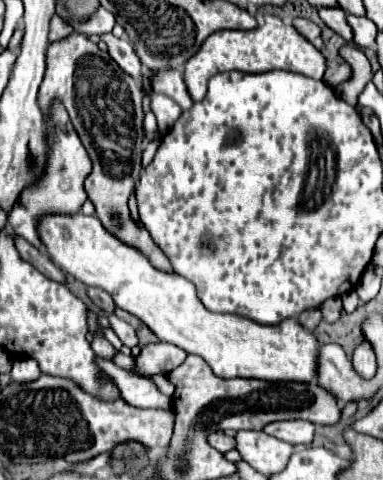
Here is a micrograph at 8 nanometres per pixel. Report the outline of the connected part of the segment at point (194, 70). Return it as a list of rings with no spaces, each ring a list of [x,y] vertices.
[[[266,16],[266,22],[254,30],[218,30],[214,32],[200,50],[186,62],[184,80],[188,86],[188,94],[194,102],[200,102],[206,94],[206,82],[226,70],[238,70],[238,72],[270,72],[270,70],[290,70],[304,76],[310,76],[314,80],[322,80],[326,72],[326,58],[318,48],[314,48],[302,34],[298,34],[292,24],[284,24],[278,16]]]

